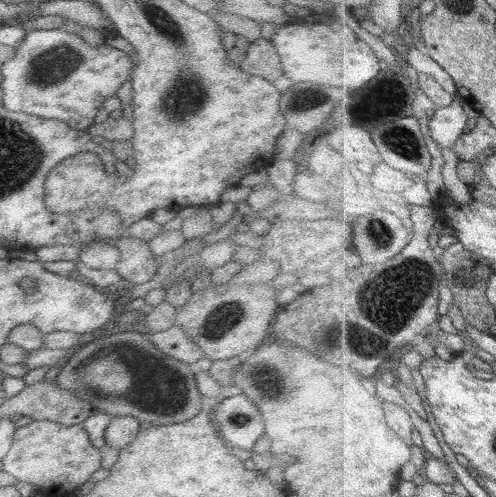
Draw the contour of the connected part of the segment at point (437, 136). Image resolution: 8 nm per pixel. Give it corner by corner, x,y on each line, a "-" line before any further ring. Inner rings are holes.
457,94
453,104
445,108
434,109
429,117
429,136
434,142
434,148
454,148
459,141
469,122
469,116
465,114
465,99

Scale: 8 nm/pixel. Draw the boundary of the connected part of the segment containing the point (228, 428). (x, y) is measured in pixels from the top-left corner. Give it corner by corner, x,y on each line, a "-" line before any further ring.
243,393
221,399
211,412
211,420
217,429
217,434
226,444
233,444
241,450
252,450
255,442
264,434
264,421
251,400

